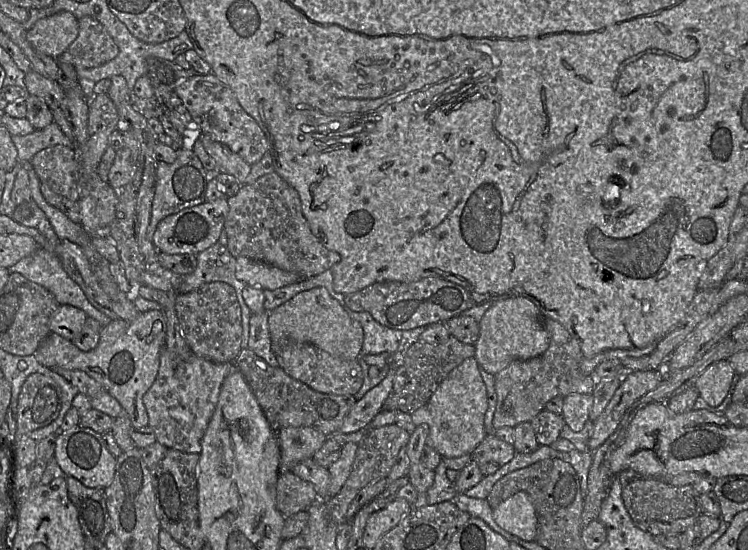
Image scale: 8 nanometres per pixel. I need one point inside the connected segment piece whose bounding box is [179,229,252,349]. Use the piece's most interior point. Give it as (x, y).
(216, 263)

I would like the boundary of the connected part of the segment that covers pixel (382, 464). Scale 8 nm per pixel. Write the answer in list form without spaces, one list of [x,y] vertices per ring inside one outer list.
[[[390,424],[379,428],[368,428],[366,436],[357,444],[356,457],[351,473],[340,492],[326,499],[329,518],[336,525],[347,521],[347,512],[358,493],[369,483],[387,478],[395,464],[399,451],[407,446],[410,434],[397,424]]]

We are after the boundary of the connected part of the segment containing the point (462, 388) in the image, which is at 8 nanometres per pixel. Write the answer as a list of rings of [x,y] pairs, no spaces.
[[[475,357],[465,359],[440,383],[429,401],[411,414],[416,427],[420,425],[428,426],[429,435],[426,445],[434,448],[442,458],[456,458],[471,454],[487,435],[484,426],[484,418],[488,409],[487,391],[479,372],[479,366]]]

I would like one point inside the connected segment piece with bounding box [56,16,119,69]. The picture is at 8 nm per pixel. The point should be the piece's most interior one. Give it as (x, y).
(93, 47)

